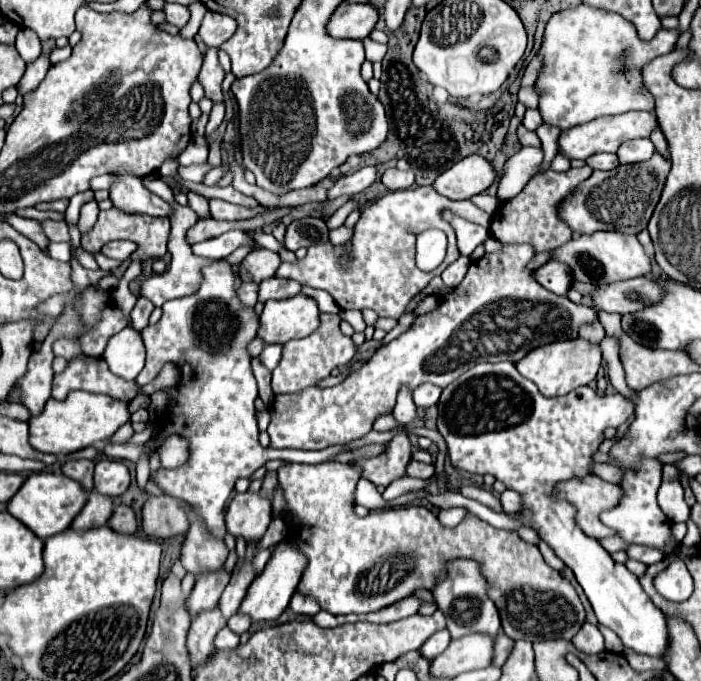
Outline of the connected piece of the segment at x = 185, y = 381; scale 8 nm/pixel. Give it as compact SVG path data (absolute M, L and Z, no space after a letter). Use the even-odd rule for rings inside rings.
M213 260L209 266L201 270L201 274L203 282L199 290L191 296L165 302L163 316L155 326L147 326L141 334L127 326L117 336L109 338L103 360L109 364L109 370L115 376L123 380L137 378L139 386L147 386L159 376L165 364L173 364L175 368L179 368L181 380L177 386L163 390L169 402L165 406L165 414L159 418L161 440L157 446L151 446L149 442L145 444L107 442L103 454L113 460L139 462L141 458L151 458L151 454L157 452L169 436L177 434L185 438L189 442L189 460L175 470L157 470L151 478L169 496L189 502L195 508L197 516L203 520L205 528L211 532L211 536L215 536L217 540L225 540L227 528L223 510L239 478L251 478L251 474L257 468L277 458L305 464L335 462L335 456L347 452L349 448L345 444L339 444L319 452L303 452L303 450L265 450L259 444L259 428L253 406L257 398L257 382L251 370L251 356L247 352L249 342L257 336L259 316L255 308L249 308L239 300L235 286L237 274L227 260ZM199 414L205 414L205 418L199 420ZM207 472L211 472L211 480L201 478L207 476Z

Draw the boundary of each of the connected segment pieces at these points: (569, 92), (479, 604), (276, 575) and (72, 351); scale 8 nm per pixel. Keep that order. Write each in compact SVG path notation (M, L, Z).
M581 4L577 10L553 14L543 34L539 50L541 68L535 80L543 122L559 130L569 130L599 116L623 114L627 110L653 110L655 96L643 84L641 70L653 58L669 54L669 46L675 48L669 36L663 34L673 30L661 28L659 32L653 40L645 42L621 14L587 4Z
M459 558L459 560L447 562L445 570L447 570L447 576L431 590L431 594L439 610L447 618L447 630L451 632L451 638L461 638L463 634L471 634L471 632L485 632L485 634L497 636L501 628L499 610L487 594L489 584L481 574L481 564L477 564L475 560Z
M283 540L281 544L277 544L277 550L273 552L271 560L267 562L263 574L251 582L239 612L249 616L251 622L275 622L289 606L289 600L295 594L303 568L305 568L305 556L299 554L299 550L297 550L297 546L293 546L293 542Z
M57 340L55 344L53 344L53 352L55 352L55 356L63 356L63 358L67 358L67 360L71 360L71 358L75 358L75 356L83 356L83 352L81 352L81 348L77 346L77 342L75 340Z

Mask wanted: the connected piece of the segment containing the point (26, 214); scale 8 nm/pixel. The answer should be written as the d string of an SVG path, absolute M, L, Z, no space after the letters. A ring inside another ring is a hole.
M19 208L15 210L17 216L23 216L23 218L33 218L33 220L45 220L45 218L53 218L53 220L61 220L63 214L45 214L45 212L39 212L37 208Z

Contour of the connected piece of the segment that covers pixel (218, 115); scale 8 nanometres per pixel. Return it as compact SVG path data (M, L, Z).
M213 102L213 110L211 110L211 116L209 116L209 122L207 122L207 134L213 132L223 122L223 116L225 116L223 102Z

